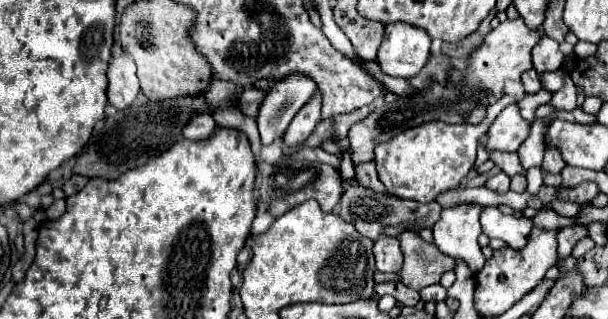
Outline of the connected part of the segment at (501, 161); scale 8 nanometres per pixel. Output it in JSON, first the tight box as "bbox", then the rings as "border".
{"bbox":[490,154,526,176],"border":[[[490,154],[490,160],[498,166],[498,168],[502,168],[508,176],[516,176],[516,174],[522,174],[522,176],[526,176],[526,170],[522,168],[522,164],[520,164],[520,160],[518,160],[518,154]]]}

